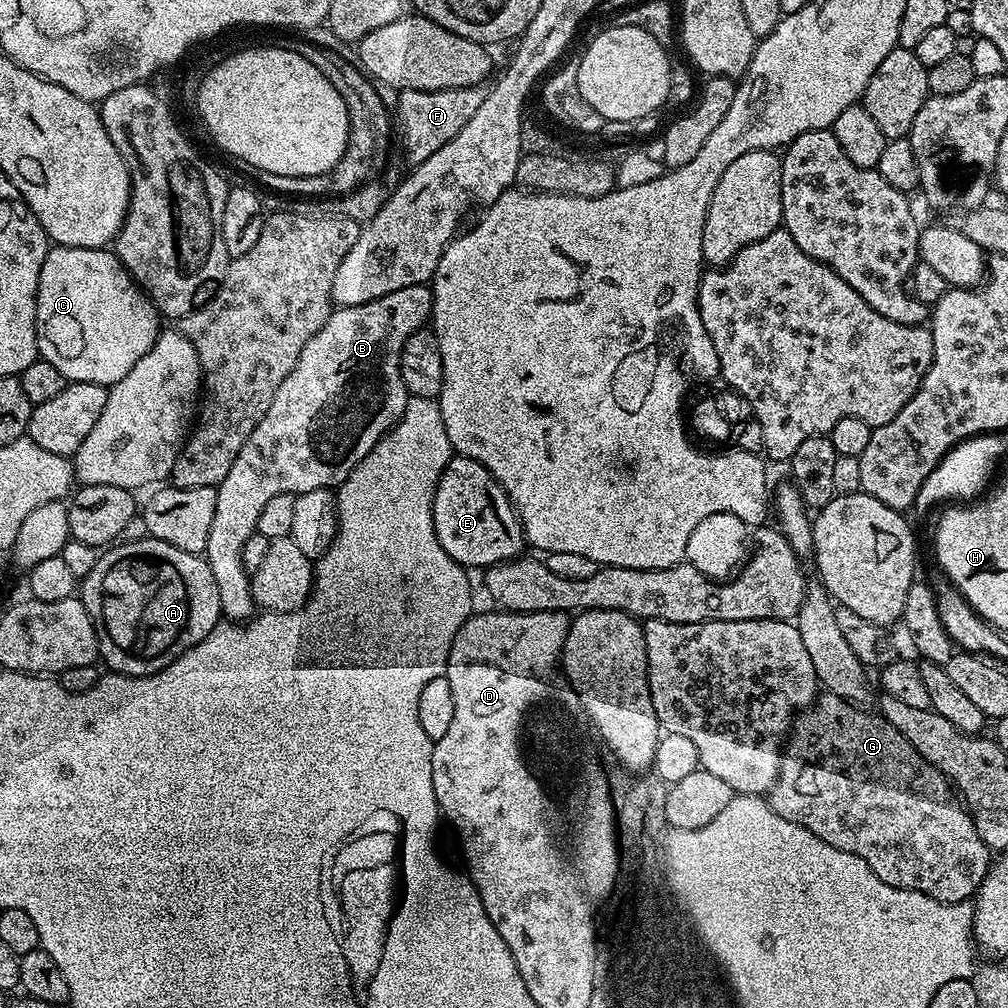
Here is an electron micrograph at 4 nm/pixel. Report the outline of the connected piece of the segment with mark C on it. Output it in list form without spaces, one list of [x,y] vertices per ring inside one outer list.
[[[49,247],[36,291],[36,351],[39,359],[62,370],[68,381],[105,386],[117,384],[134,370],[142,354],[154,346],[162,331],[160,323],[162,317],[155,304],[144,295],[143,288],[133,280],[115,251],[108,248]]]

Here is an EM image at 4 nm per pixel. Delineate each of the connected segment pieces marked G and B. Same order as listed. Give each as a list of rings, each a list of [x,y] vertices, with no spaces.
[[[820,694],[811,706],[803,709],[795,717],[782,748],[780,773],[776,784],[766,796],[769,806],[782,818],[786,818],[786,822],[794,822],[810,830],[810,834],[822,838],[822,842],[830,842],[830,846],[838,850],[846,850],[862,858],[866,866],[870,866],[870,870],[874,870],[874,874],[878,874],[878,878],[882,878],[882,882],[890,886],[905,888],[911,892],[921,892],[943,904],[965,903],[969,898],[975,897],[977,888],[984,881],[984,875],[990,871],[990,859],[988,860],[990,849],[982,842],[972,821],[971,812],[962,803],[947,778],[930,762],[926,762],[922,754],[918,754],[918,750],[914,750],[914,746],[906,742],[906,738],[898,729],[890,726],[879,715],[871,716],[870,713],[863,712],[864,710],[863,707],[854,705],[849,700],[843,700],[831,694]]]
[[[428,284],[402,286],[402,290],[394,290],[365,304],[337,307],[329,314],[322,330],[302,346],[302,354],[298,354],[294,370],[290,370],[282,386],[278,386],[270,410],[262,414],[250,438],[246,438],[242,450],[238,450],[230,474],[226,474],[216,488],[214,519],[210,522],[210,538],[206,538],[206,550],[202,555],[218,585],[220,610],[225,621],[250,620],[257,611],[252,601],[250,573],[242,566],[240,555],[242,546],[246,546],[246,538],[257,532],[258,514],[262,514],[266,502],[270,502],[274,494],[339,488],[358,462],[362,462],[362,458],[366,458],[376,443],[400,421],[410,399],[400,373],[400,351],[410,334],[421,331],[429,323],[431,314],[432,290]]]

